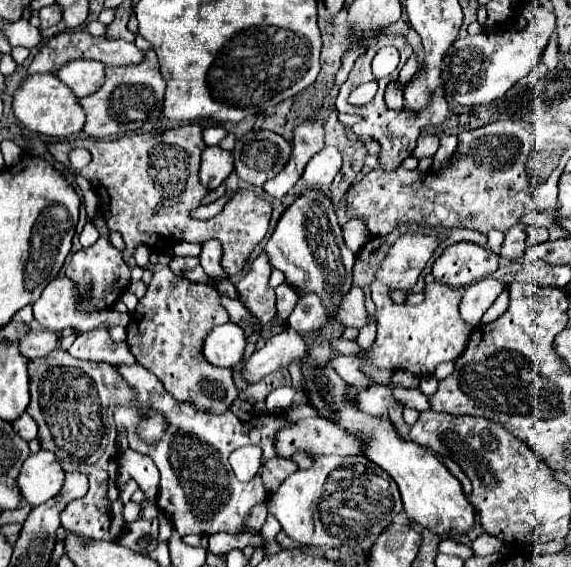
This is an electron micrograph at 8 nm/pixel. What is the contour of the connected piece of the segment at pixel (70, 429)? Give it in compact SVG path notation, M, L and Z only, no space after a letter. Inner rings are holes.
M60 347L42 359L32 359L28 375L32 399L26 411L38 423L38 441L42 449L54 451L64 471L80 471L90 479L90 489L84 499L68 503L62 511L62 526L76 535L118 541L126 523L122 519L122 501L116 485L118 445L112 409L128 401L136 405L135 391L126 385L110 363L74 359Z

